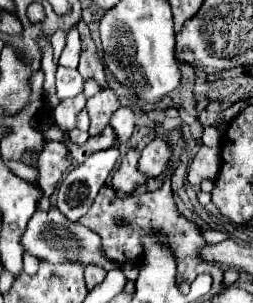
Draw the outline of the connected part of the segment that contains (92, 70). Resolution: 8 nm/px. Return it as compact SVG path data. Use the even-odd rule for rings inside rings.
M83 19L77 24L77 29L81 40L81 62L77 66L79 74L83 76L83 80L97 80L101 90L107 88L107 80L105 80L105 68L97 56L97 50L95 50L95 44L89 36L89 28L87 28L87 23L83 22Z

